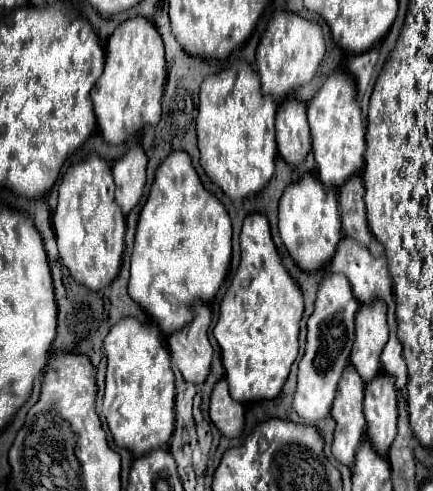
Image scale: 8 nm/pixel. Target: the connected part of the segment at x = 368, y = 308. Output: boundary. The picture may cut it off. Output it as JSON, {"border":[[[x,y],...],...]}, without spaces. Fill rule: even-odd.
{"border":[[[379,300],[361,304],[355,318],[355,344],[351,364],[361,374],[363,382],[373,380],[381,368],[381,352],[387,342],[387,312]]]}

